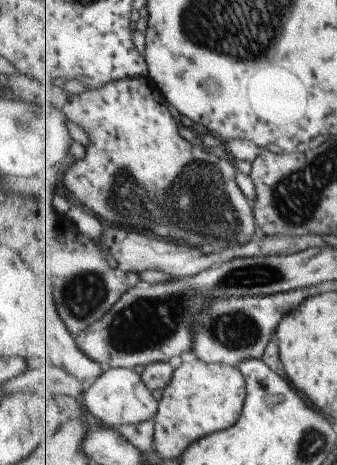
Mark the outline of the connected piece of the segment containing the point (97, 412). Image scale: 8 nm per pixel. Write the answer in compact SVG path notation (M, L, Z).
M109 369L101 375L95 384L88 388L81 403L76 408L85 408L92 416L98 418L107 427L133 426L147 420L155 420L158 414L158 404L153 392L145 384L142 375L133 369Z

